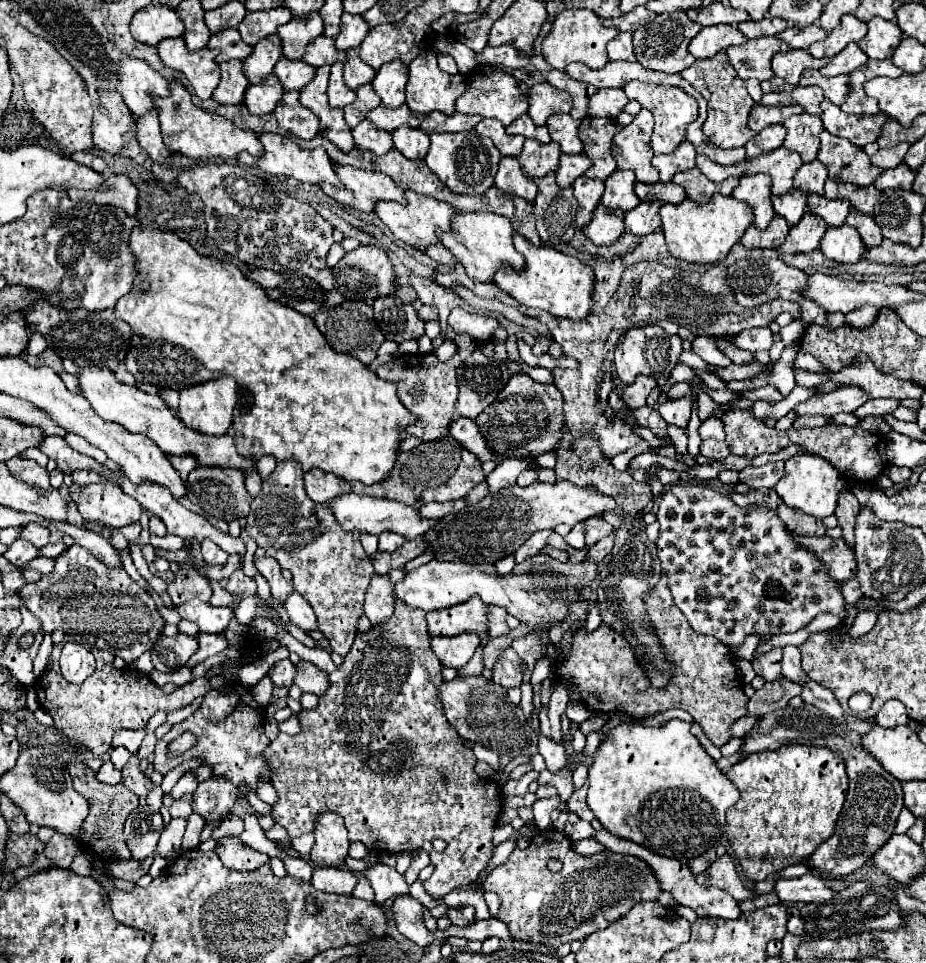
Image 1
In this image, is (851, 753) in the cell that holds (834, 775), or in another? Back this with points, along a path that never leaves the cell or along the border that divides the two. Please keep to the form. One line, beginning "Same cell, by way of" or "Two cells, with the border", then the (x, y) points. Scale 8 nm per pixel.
Two cells, with the border (758, 753), (777, 751), (782, 747), (796, 745), (825, 747), (836, 752), (845, 761), (846, 766)

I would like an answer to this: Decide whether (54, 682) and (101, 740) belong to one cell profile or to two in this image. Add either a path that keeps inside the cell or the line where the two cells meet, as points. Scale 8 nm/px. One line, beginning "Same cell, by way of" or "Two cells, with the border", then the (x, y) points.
Same cell, by way of (76, 712)

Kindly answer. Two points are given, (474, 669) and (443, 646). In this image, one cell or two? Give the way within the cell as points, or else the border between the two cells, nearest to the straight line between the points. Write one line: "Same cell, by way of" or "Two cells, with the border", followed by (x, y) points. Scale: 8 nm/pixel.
Two cells, with the border (457, 669), (461, 668), (461, 666), (464, 666), (474, 656), (474, 653), (478, 650), (478, 648)

